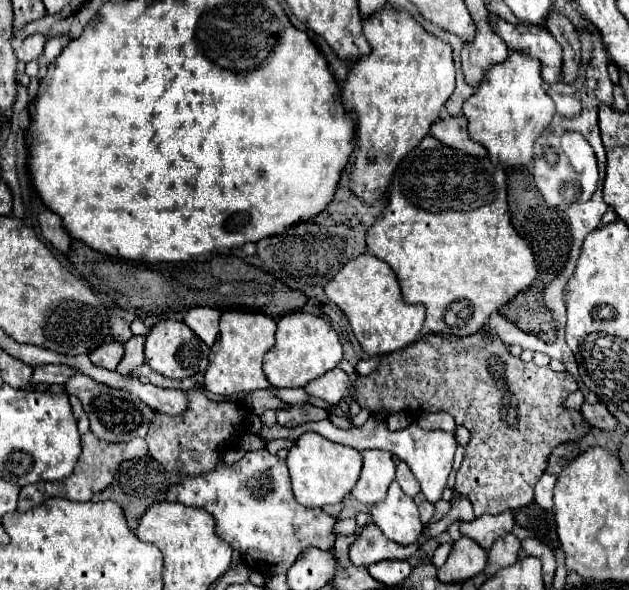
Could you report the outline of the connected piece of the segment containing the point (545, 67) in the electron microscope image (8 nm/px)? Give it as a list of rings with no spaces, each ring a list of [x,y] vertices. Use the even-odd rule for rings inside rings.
[[[491,16],[491,26],[493,30],[505,40],[509,50],[523,52],[531,58],[539,58],[541,62],[541,78],[547,84],[555,84],[561,80],[561,46],[551,38],[549,30],[545,26],[529,26],[529,24],[519,24],[513,26],[497,16]]]

